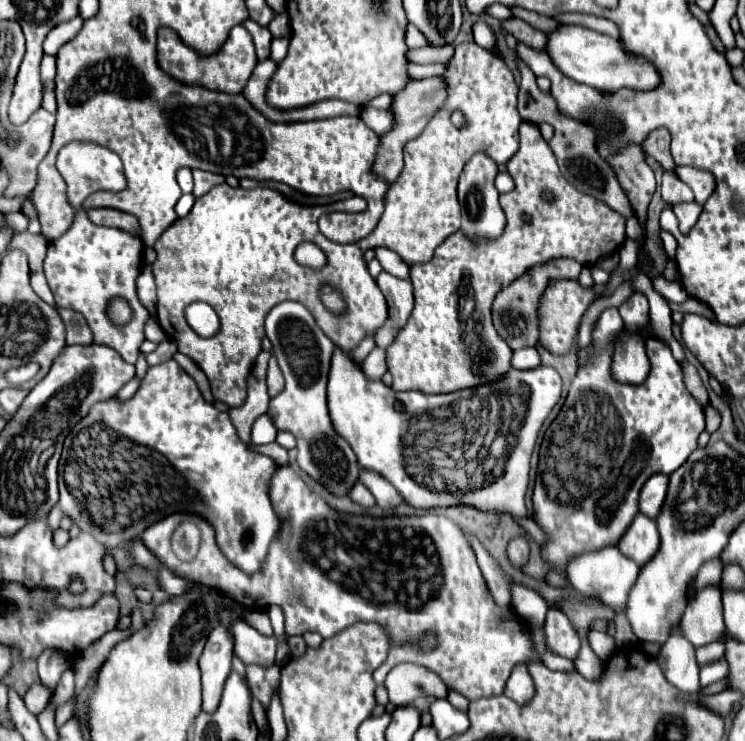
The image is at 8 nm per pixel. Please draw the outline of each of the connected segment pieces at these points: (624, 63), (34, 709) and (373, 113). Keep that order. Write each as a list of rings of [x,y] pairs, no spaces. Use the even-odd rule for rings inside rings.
[[[563,24],[563,26],[559,26],[559,30],[549,34],[547,54],[551,56],[553,64],[561,72],[565,72],[569,78],[573,78],[575,82],[587,84],[591,88],[599,88],[605,94],[613,94],[621,88],[649,92],[661,84],[659,70],[647,58],[629,54],[619,40],[605,36],[601,32],[581,28],[581,26]]]
[[[37,682],[37,684],[33,684],[33,686],[29,688],[29,692],[23,696],[23,702],[25,702],[27,710],[37,716],[39,712],[43,712],[43,708],[45,708],[47,702],[51,700],[51,696],[53,696],[53,690],[51,690],[49,686]]]
[[[363,108],[361,120],[363,120],[369,128],[373,128],[379,136],[385,136],[385,134],[391,132],[391,128],[395,126],[395,114],[393,114],[393,110]]]

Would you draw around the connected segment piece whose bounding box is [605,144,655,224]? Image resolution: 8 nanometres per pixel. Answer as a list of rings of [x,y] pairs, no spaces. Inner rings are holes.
[[[635,144],[623,146],[623,148],[617,148],[617,152],[605,160],[615,172],[619,186],[627,194],[633,210],[637,210],[635,214],[639,216],[639,222],[645,224],[647,206],[655,190],[655,176],[653,176],[653,170],[645,162],[643,148]]]

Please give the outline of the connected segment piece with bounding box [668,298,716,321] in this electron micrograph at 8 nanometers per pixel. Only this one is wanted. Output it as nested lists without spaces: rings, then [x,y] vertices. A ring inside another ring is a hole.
[[[688,298],[682,304],[675,304],[672,302],[668,302],[672,312],[681,312],[683,314],[686,313],[694,313],[701,316],[704,316],[710,320],[715,321],[715,315],[713,314],[712,310],[702,302],[695,300],[694,298]]]

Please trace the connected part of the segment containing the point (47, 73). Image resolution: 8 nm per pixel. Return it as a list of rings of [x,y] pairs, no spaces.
[[[43,56],[41,82],[43,82],[43,108],[55,114],[57,102],[55,102],[55,58],[53,56]]]

